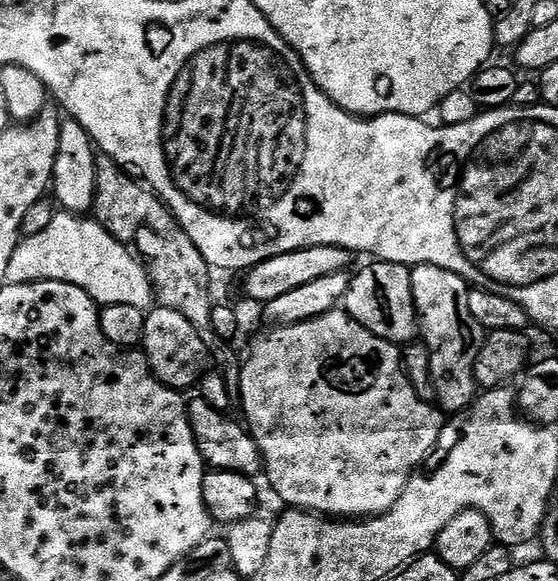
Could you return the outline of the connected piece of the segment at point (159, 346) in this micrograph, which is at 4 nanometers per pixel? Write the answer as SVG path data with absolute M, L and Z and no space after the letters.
M159 305L153 306L153 308L153 311L149 310L144 317L146 329L142 344L142 353L148 358L150 369L167 387L195 388L210 367L207 349L202 345L197 330L190 325L186 317L182 317L182 314L176 313L173 309Z

